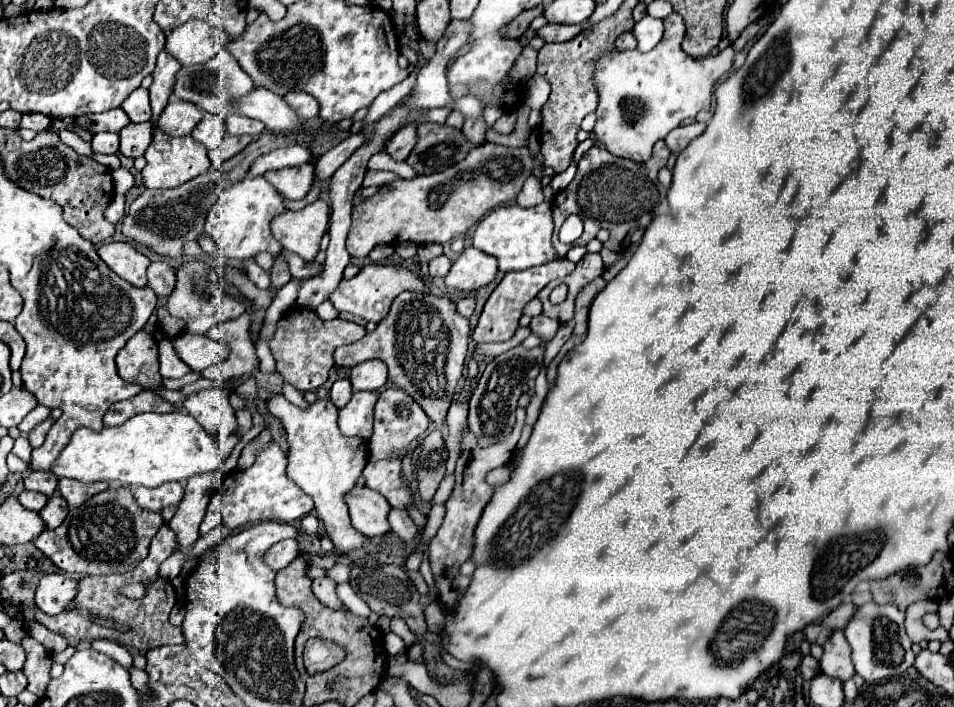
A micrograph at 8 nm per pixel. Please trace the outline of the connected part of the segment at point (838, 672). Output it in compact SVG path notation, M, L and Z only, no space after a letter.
M834 631L822 649L824 653L820 659L820 669L824 669L826 675L846 681L850 679L850 675L856 673L850 659L850 645L846 643L842 631Z

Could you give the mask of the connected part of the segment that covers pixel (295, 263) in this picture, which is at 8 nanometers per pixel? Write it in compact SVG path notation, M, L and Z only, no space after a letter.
M282 251L280 255L288 261L290 273L292 273L294 279L308 279L308 277L316 277L316 275L322 273L322 265L316 263L316 261L308 263L308 261L304 261L302 257L298 257L298 255L294 255L294 253L288 253L288 251Z

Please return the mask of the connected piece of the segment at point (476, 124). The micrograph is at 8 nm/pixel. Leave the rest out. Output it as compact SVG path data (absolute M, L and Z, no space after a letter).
M466 119L466 123L464 123L464 135L466 135L466 139L470 141L470 143L474 143L474 145L480 145L480 143L484 143L484 129L486 129L486 123L484 123L484 119L480 119L480 121L472 121L472 119Z

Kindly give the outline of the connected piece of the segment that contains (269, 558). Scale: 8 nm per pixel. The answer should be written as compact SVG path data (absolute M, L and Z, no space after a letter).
M286 539L286 541L278 541L278 543L274 543L264 555L262 555L262 559L264 559L264 563L268 565L268 567L272 567L274 571L280 571L280 569L284 569L284 567L288 567L296 557L298 557L298 543L296 543L296 539Z

